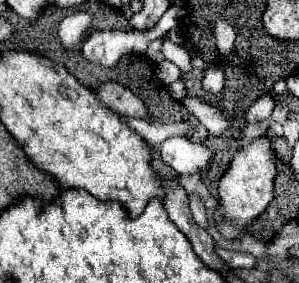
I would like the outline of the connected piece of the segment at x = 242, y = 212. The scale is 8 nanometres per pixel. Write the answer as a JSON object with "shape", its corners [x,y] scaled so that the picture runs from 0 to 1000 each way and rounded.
{"shape":[[[866,477],[860,491],[846,491],[833,512],[813,519],[813,534],[799,534],[779,562],[766,597],[753,604],[753,618],[732,640],[732,739],[719,753],[732,816],[759,837],[759,845],[793,845],[799,823],[846,788],[853,767],[866,767],[893,724],[913,703],[913,640],[926,618],[926,590],[920,590],[920,527],[906,512],[906,491],[893,477]]]}

